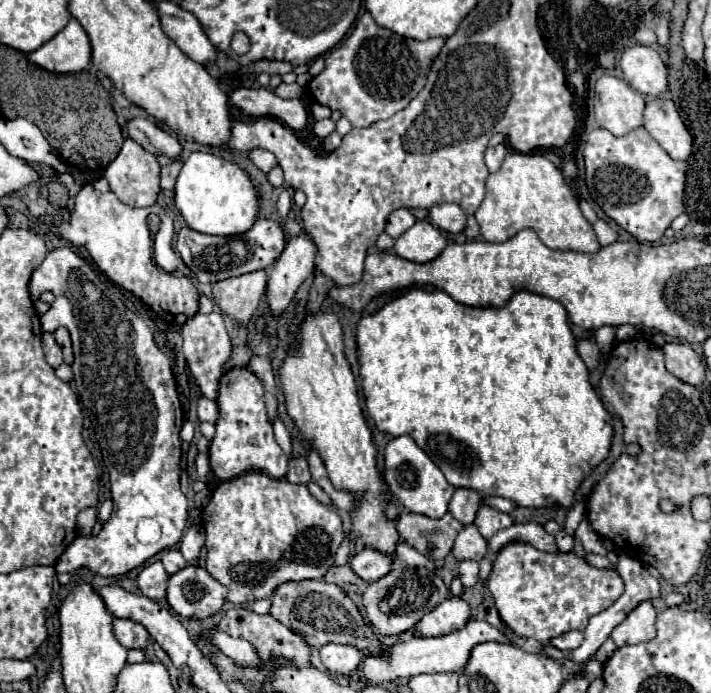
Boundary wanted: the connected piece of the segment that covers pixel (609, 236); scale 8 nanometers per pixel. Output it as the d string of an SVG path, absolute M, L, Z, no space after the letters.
M597 219L596 223L593 225L598 241L602 247L617 241L617 233L603 220Z

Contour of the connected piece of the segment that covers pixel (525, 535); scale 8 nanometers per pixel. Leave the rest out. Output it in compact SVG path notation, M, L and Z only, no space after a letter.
M514 524L506 530L496 532L496 536L492 536L492 540L488 540L488 552L492 556L496 556L500 552L500 548L504 548L506 544L512 544L512 542L532 544L534 548L538 548L542 552L558 552L558 544L556 544L554 536L546 534L540 524Z

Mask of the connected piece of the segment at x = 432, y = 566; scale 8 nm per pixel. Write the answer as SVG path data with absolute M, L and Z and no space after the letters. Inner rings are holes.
M400 544L400 546L396 548L396 552L398 552L400 560L406 562L408 566L412 566L412 568L428 568L428 570L432 570L432 572L438 570L438 564L436 564L432 558L420 554L418 550L414 550L414 548L408 546L408 544Z

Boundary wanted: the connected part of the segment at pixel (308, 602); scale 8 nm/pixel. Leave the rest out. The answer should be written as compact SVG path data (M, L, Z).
M300 580L300 582L286 582L276 588L272 594L270 614L280 620L284 626L292 628L292 632L304 636L306 644L312 648L322 648L328 642L338 644L352 644L358 650L370 648L370 654L380 654L380 642L376 640L372 628L362 620L358 608L352 600L336 586L324 580Z

